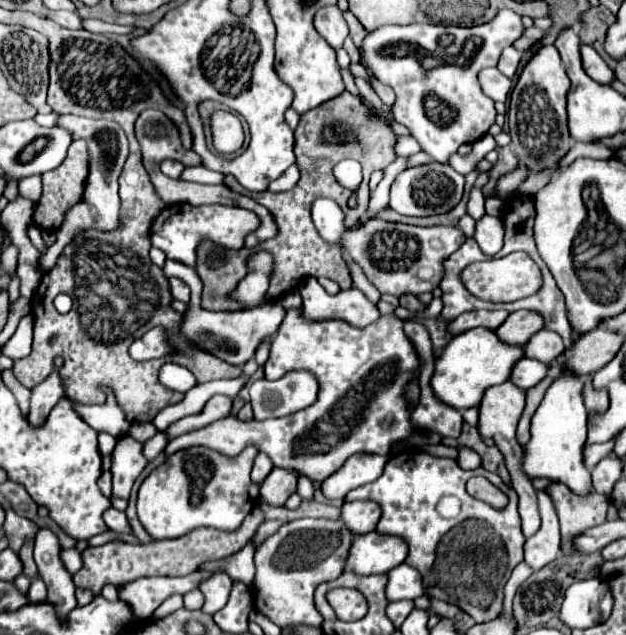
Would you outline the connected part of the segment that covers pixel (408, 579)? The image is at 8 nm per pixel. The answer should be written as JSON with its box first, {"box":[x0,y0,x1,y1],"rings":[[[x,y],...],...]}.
{"box":[387,564,425,602],"rings":[[[401,564],[393,570],[389,570],[387,576],[389,576],[389,584],[387,584],[387,600],[389,602],[415,600],[425,594],[421,574],[407,564]]]}

